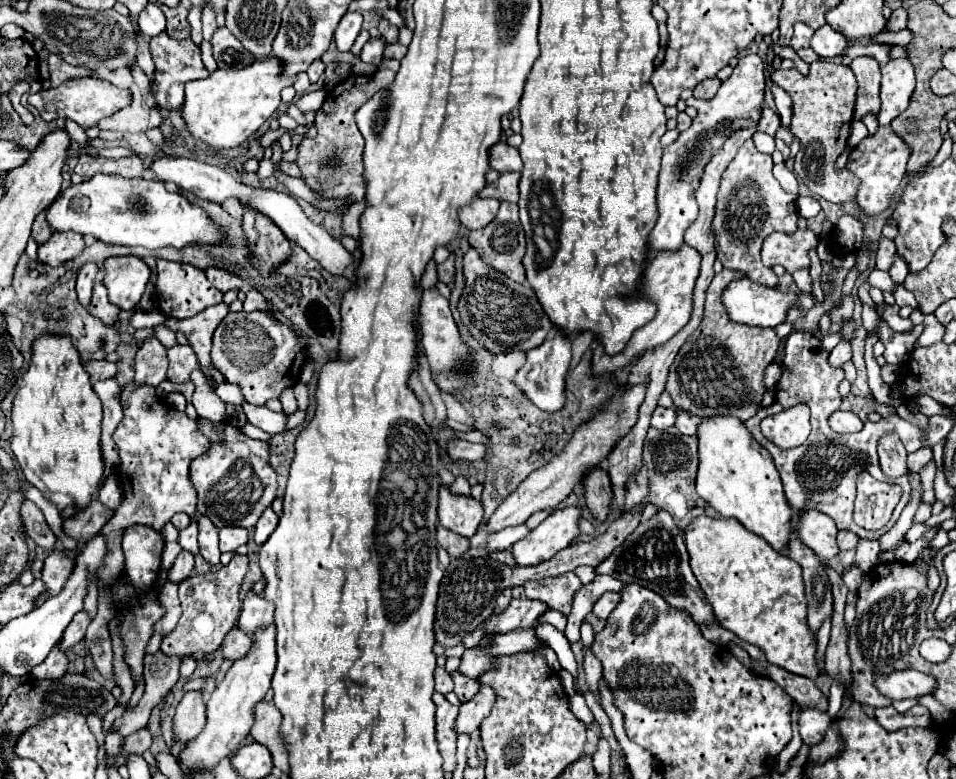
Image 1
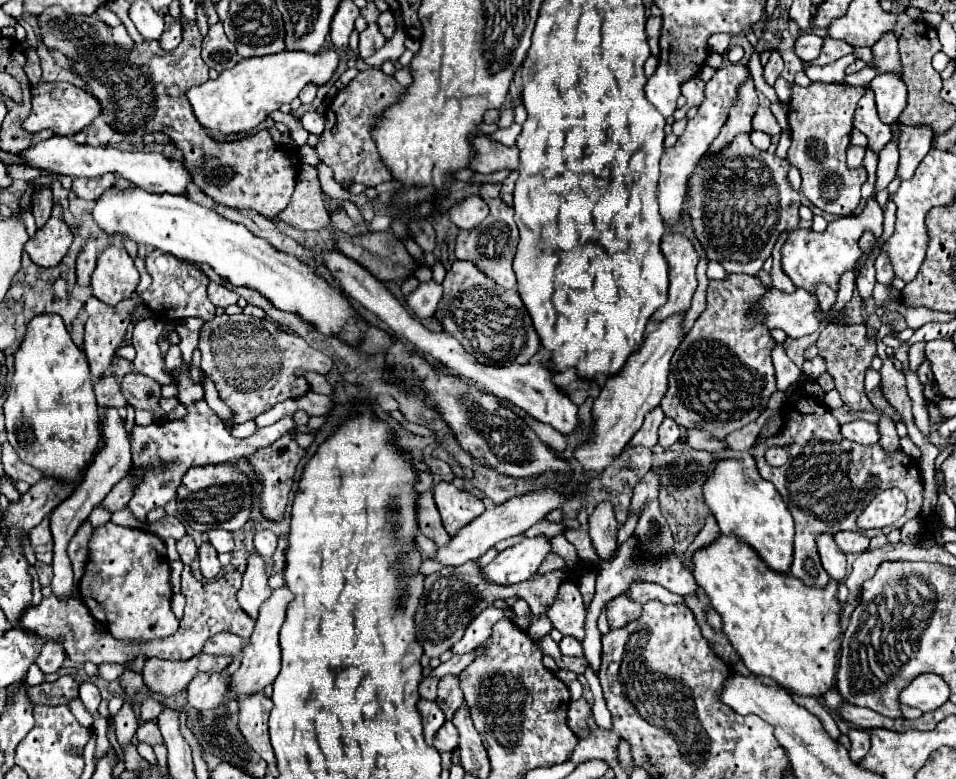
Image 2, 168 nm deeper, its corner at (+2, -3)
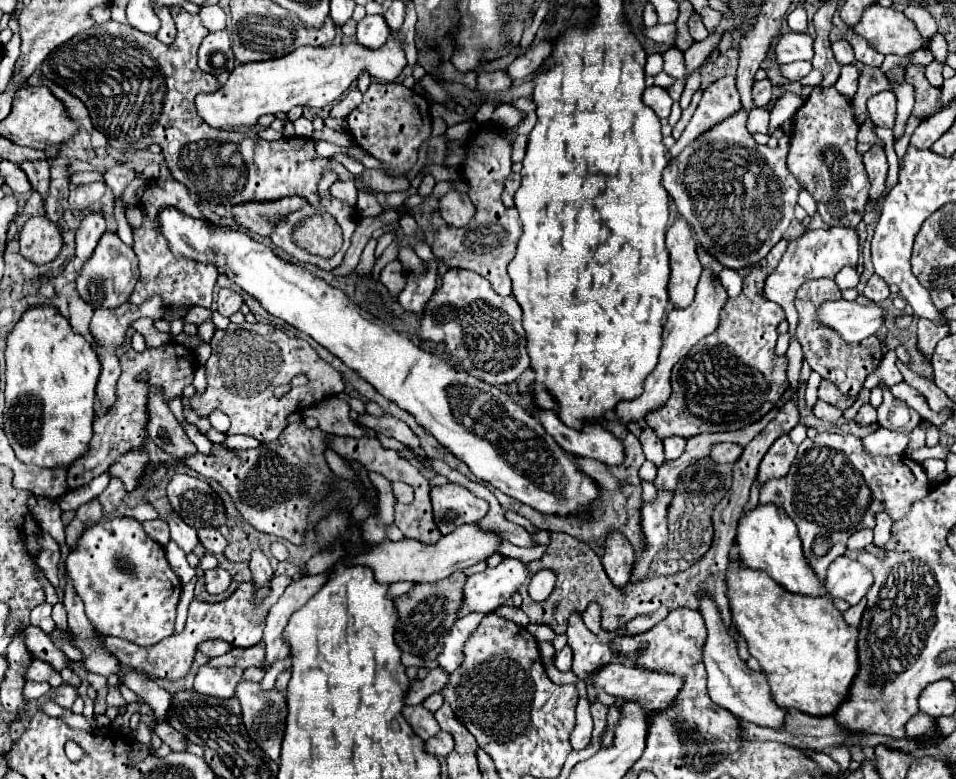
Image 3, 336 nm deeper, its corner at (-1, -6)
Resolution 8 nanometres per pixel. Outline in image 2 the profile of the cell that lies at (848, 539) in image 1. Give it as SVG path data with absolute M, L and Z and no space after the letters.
M839 531L835 533L835 541L845 553L863 553L869 545L869 539L859 531Z

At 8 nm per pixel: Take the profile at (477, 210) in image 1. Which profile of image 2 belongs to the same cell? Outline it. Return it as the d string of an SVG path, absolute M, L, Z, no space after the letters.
M471 195L449 209L449 217L459 229L475 229L475 225L479 225L487 215L487 203L477 195Z

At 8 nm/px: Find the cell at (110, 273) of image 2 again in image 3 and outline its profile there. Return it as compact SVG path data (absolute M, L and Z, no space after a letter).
M104 232L102 240L98 242L98 248L94 248L94 256L86 260L86 264L78 270L76 278L76 290L80 298L96 308L116 308L124 302L128 302L134 286L138 282L138 258L130 246L126 246L116 232Z

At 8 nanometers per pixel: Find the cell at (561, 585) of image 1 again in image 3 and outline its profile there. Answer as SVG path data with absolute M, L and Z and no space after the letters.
M572 614L568 620L568 646L574 652L574 664L572 664L572 672L584 680L586 690L588 690L588 700L590 704L596 702L596 692L594 692L594 684L590 680L590 676L598 670L602 670L606 664L610 664L612 660L612 652L608 648L608 644L592 634L584 622L580 614Z

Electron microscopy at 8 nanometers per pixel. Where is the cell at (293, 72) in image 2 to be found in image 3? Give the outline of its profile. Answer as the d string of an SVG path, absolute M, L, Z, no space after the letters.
M394 32L388 36L382 48L366 48L358 42L350 44L330 44L330 46L302 46L294 52L266 60L238 64L228 82L214 94L198 94L196 108L200 118L214 128L238 128L254 126L264 114L288 112L294 106L326 108L336 102L362 72L368 72L380 82L394 82L406 68L404 40Z

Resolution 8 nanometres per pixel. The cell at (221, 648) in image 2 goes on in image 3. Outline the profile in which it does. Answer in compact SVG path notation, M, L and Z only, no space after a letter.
M206 640L206 642L202 642L202 644L198 646L198 650L200 650L202 654L206 654L208 658L214 658L214 656L226 654L228 650L232 650L232 646L226 644L226 642L222 642L222 640Z

